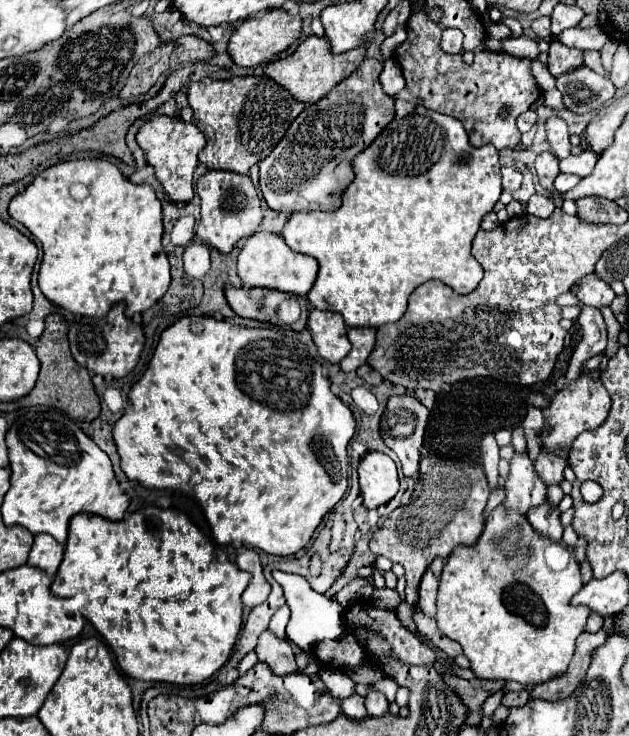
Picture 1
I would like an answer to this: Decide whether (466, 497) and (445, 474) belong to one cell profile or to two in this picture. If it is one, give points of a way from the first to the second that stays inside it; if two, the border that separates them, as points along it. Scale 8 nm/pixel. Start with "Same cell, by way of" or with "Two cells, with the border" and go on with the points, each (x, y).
Same cell, by way of (453, 486)

